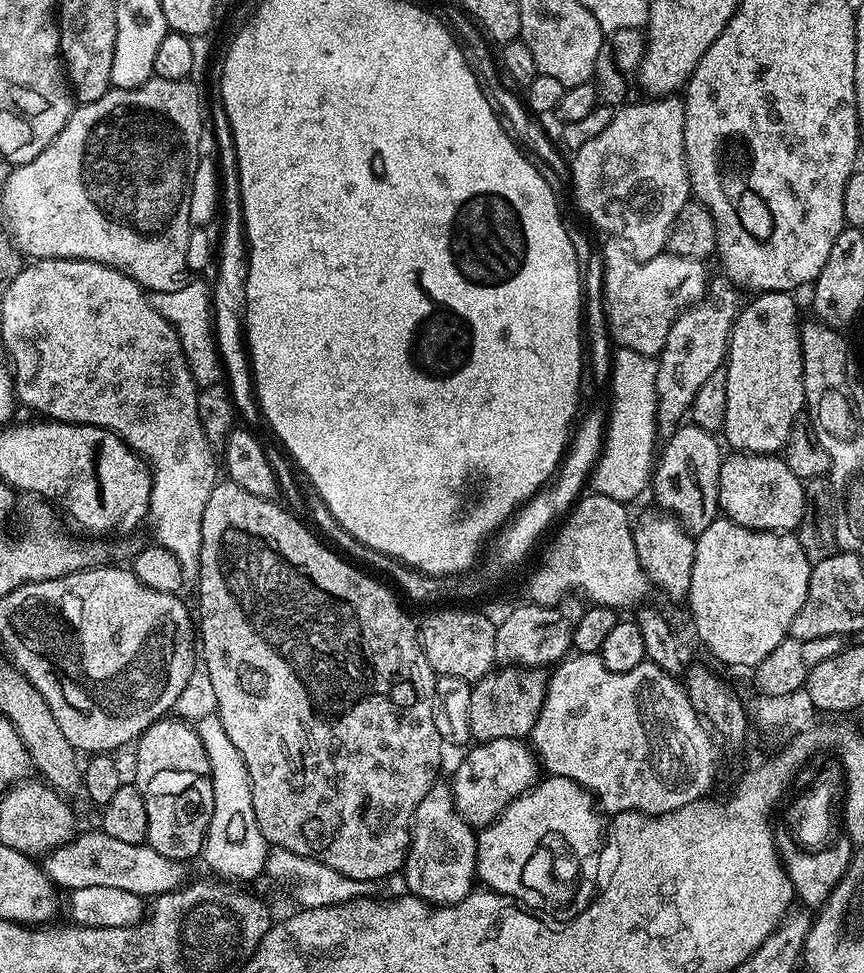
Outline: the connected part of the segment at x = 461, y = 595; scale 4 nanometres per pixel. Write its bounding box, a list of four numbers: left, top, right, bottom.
[371,403,609,606]

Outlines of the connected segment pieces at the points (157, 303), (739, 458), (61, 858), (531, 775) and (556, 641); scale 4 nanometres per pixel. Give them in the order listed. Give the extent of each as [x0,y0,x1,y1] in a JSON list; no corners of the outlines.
[[150,278,222,388],[720,452,804,533],[42,830,185,898],[450,738,538,830],[494,602,584,668]]

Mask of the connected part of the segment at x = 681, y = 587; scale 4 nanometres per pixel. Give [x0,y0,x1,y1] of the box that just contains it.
[632,510,696,601]

